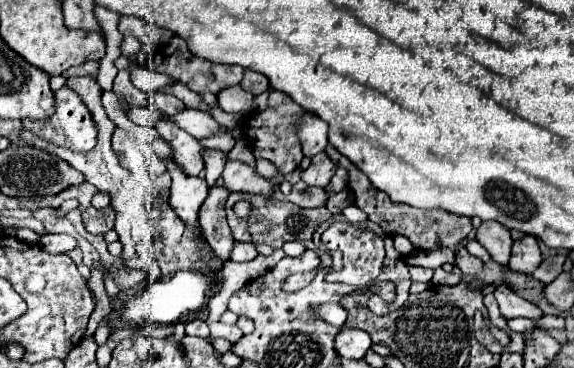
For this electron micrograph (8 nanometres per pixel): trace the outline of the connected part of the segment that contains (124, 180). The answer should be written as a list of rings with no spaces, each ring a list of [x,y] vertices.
[[[84,76],[84,78],[70,78],[68,82],[68,88],[72,88],[80,98],[82,102],[86,104],[86,108],[90,110],[92,114],[92,120],[96,124],[96,130],[98,130],[98,144],[94,146],[94,150],[90,150],[90,154],[78,154],[78,152],[70,152],[66,148],[60,148],[40,136],[36,136],[34,132],[22,128],[20,130],[20,138],[26,142],[26,144],[32,144],[36,148],[42,148],[46,152],[52,152],[56,156],[60,156],[62,160],[66,160],[70,166],[74,166],[76,170],[80,170],[86,180],[90,184],[94,184],[98,190],[102,192],[110,192],[112,194],[112,206],[116,210],[116,232],[120,236],[120,244],[122,244],[122,254],[120,254],[120,266],[128,268],[128,270],[146,270],[146,280],[142,282],[142,288],[146,284],[150,284],[152,280],[158,280],[162,274],[160,274],[160,268],[158,268],[158,262],[154,260],[154,252],[152,252],[152,240],[154,240],[154,224],[150,220],[150,214],[148,214],[148,208],[140,202],[140,192],[138,192],[138,184],[134,180],[134,176],[124,170],[118,162],[118,156],[112,152],[112,132],[114,132],[114,122],[106,116],[104,108],[102,108],[102,102],[100,102],[100,96],[102,96],[102,90],[96,82],[96,78],[92,76]]]

